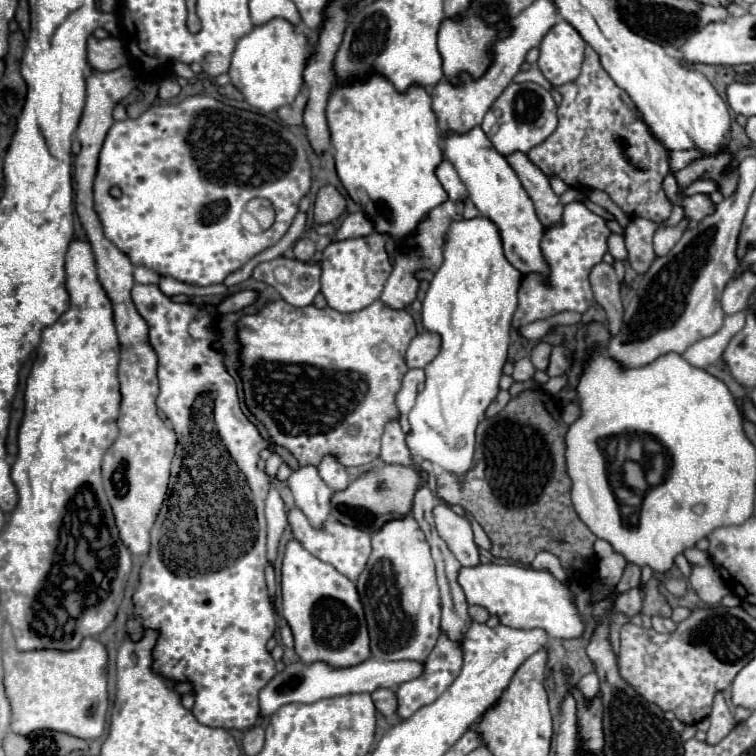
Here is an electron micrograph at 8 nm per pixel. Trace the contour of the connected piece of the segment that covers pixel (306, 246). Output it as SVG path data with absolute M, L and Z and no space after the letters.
M301 238L295 242L295 258L301 262L309 262L311 256L315 254L315 244L309 238Z

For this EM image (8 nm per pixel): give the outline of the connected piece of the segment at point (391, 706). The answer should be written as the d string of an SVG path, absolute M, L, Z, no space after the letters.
M381 688L381 690L375 690L371 694L373 698L373 704L375 708L385 716L385 718L391 718L391 716L397 716L397 698L393 696L395 692L393 690L387 690L387 688Z

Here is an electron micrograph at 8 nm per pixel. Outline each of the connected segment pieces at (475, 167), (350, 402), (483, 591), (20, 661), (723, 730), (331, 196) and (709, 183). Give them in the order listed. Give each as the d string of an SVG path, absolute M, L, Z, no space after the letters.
M475 126L473 130L459 134L459 132L447 132L443 138L443 156L453 164L459 178L463 180L471 202L477 206L477 210L493 220L501 232L503 238L503 250L505 258L521 272L541 272L549 274L549 268L541 254L541 238L543 238L543 226L537 220L533 202L529 200L527 192L523 190L517 174L509 166L509 162L493 148L491 140L485 136L485 132Z
M275 300L275 302L267 302L265 306L261 306L255 314L243 314L237 320L237 340L241 344L241 352L239 352L239 376L243 382L243 392L245 392L245 404L249 408L249 412L265 426L265 430L269 432L269 438L277 444L287 448L299 462L299 466L319 466L319 462L325 456L333 456L339 464L343 464L345 468L349 466L363 466L369 460L375 460L379 456L379 444L381 444L381 432L385 428L385 424L391 418L397 418L397 406L395 406L395 394L401 388L401 380L405 376L405 372L409 370L405 364L405 352L409 342L415 338L417 330L415 330L415 320L411 318L411 314L407 310L395 310L385 306L381 300L375 300L371 306L359 310L359 312L351 312L351 314L341 314L335 312L333 308L325 306L325 308L315 308L311 306L291 306L285 300Z
M479 564L473 568L461 568L459 584L469 604L483 606L489 614L497 614L505 626L541 628L549 636L561 640L581 638L585 632L585 620L577 610L575 594L549 570L523 568L515 564Z
M9 624L3 628L3 668L5 690L11 702L13 720L11 730L29 734L35 730L65 732L75 738L95 740L103 734L105 716L109 708L107 696L107 648L95 640L85 638L77 650L33 650L19 652L13 642Z
M721 692L717 694L717 698L713 702L713 710L709 714L709 720L711 720L711 728L707 732L707 742L709 744L721 742L737 726L737 722L733 718L733 714L729 712L729 708L727 708Z
M331 184L321 186L313 206L313 222L327 224L337 220L343 212L345 212L345 198L337 192L337 188Z
M697 180L693 182L689 188L687 188L687 194L697 194L697 192L703 192L703 194L711 194L717 190L717 182L715 180Z

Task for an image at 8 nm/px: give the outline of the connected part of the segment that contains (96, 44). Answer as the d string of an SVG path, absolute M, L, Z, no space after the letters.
M91 36L87 40L87 52L89 66L97 72L111 72L127 64L127 50L117 38L97 40L95 36Z

